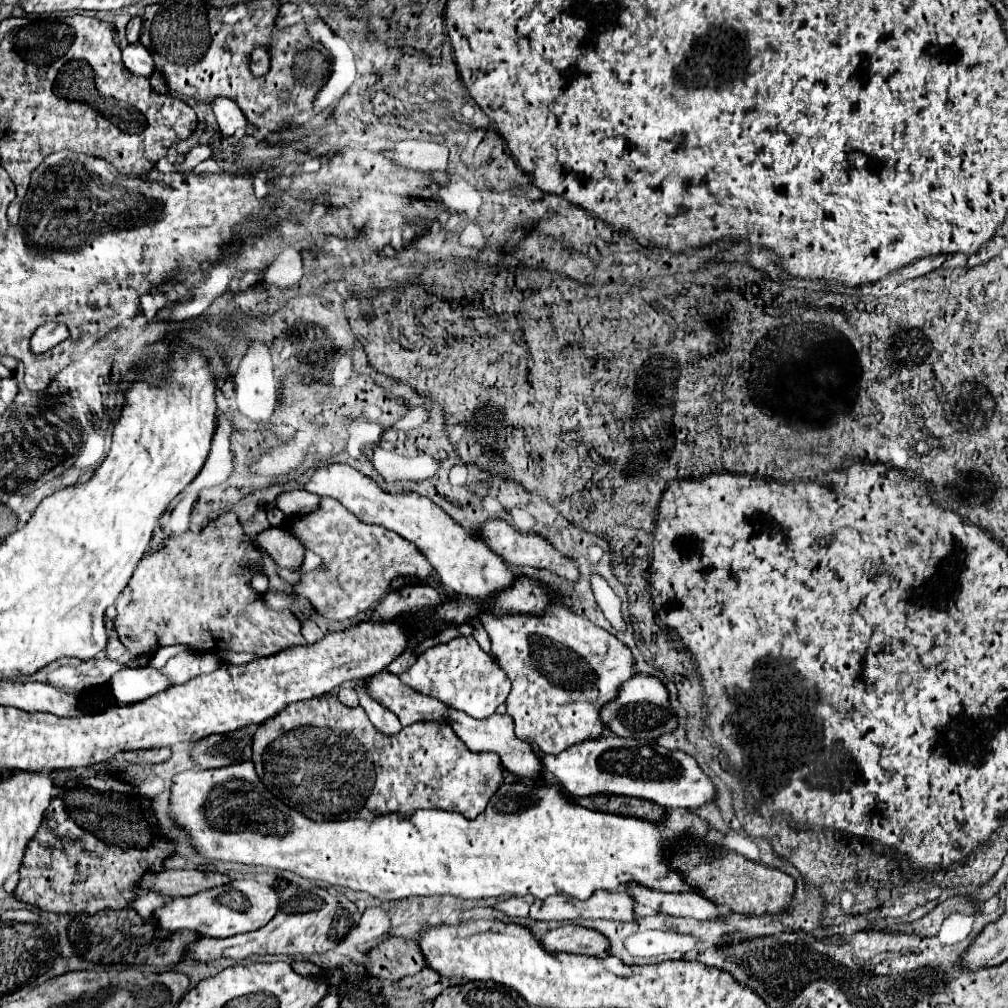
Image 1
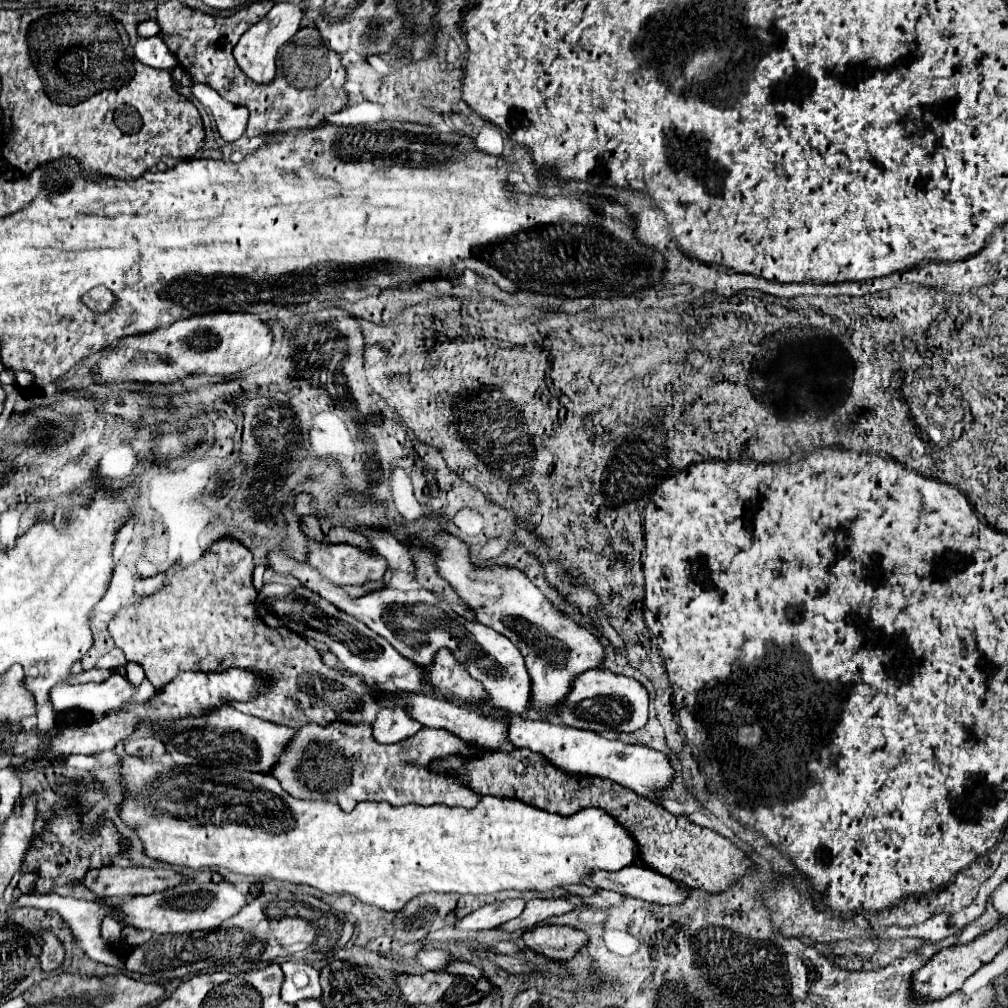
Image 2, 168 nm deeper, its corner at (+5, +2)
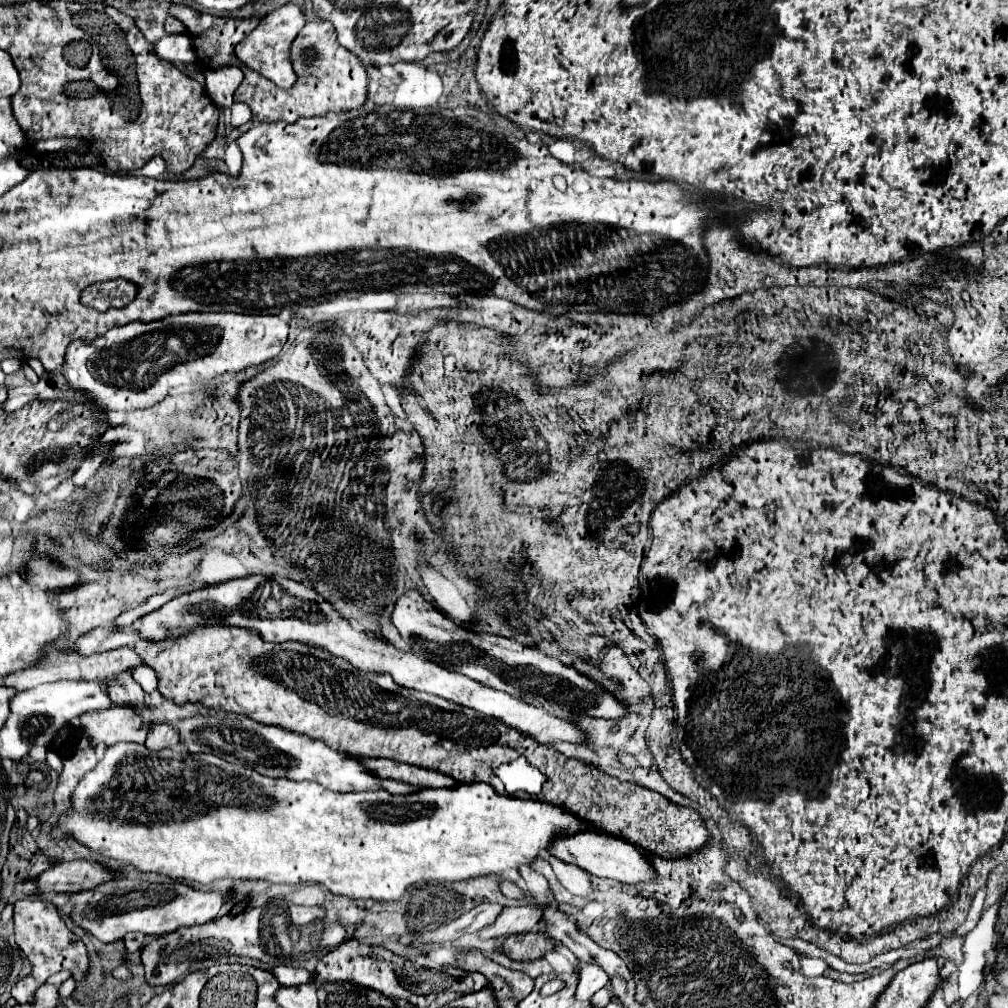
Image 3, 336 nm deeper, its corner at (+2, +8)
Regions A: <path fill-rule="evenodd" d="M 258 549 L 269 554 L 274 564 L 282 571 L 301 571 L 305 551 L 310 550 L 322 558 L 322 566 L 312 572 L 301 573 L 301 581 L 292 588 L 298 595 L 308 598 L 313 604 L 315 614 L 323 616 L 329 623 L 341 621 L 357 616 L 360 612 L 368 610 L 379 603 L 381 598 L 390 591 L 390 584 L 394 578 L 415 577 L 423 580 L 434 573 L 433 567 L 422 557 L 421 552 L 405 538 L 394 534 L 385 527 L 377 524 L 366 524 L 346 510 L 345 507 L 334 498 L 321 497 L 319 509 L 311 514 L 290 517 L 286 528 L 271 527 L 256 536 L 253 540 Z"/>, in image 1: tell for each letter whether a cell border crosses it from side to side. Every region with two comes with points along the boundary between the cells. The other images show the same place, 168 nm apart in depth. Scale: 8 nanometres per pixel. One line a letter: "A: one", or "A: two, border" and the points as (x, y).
A: two, border (285, 529), (292, 533), (306, 549)

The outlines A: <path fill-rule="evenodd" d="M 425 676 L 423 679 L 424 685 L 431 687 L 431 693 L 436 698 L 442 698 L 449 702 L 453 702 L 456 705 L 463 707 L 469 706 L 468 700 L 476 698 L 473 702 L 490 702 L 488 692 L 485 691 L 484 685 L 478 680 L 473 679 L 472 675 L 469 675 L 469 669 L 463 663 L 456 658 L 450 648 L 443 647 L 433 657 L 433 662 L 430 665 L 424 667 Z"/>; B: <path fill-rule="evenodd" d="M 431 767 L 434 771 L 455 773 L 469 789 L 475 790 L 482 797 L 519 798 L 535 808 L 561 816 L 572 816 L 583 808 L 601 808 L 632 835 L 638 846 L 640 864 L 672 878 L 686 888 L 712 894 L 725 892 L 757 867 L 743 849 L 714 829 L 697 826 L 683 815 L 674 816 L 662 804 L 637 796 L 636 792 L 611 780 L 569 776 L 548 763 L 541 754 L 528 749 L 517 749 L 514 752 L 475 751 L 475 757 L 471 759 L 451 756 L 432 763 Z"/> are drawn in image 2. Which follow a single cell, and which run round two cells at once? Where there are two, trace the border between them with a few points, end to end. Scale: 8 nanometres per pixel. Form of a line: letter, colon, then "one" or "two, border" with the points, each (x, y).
A: one
B: one

